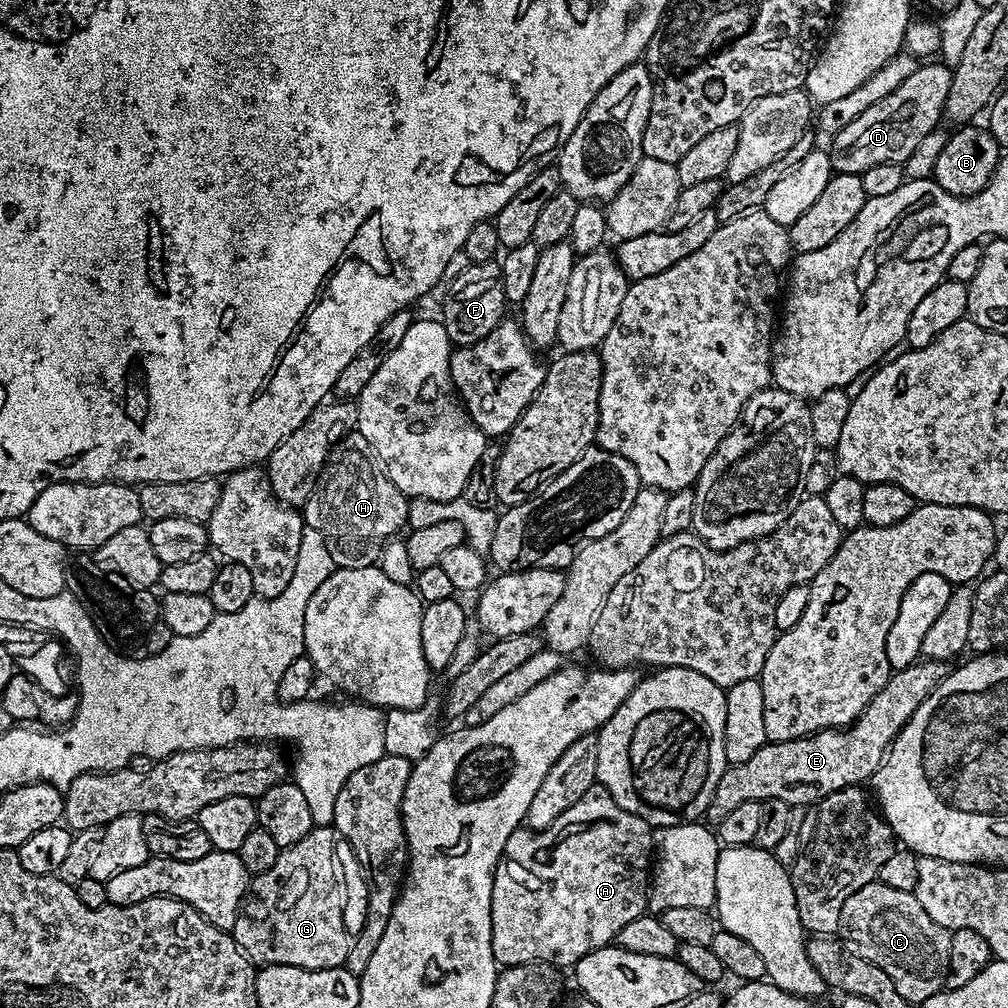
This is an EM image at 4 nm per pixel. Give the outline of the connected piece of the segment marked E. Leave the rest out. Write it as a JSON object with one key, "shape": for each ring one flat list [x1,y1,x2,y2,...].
{"shape":[[921,659,909,668,893,671,886,686,874,694,866,710,862,710,860,717,847,728,827,728,797,740,764,744,758,754,746,758,746,762,724,769,722,778,718,778,718,787,714,789,714,798,710,798,707,819,719,822,730,814,730,810,751,800,782,798,782,802,793,806,811,806,838,790,863,785,863,780,871,781,888,755,892,741,904,729,906,722,910,722,914,710,934,694,949,671,949,665,943,660]]}

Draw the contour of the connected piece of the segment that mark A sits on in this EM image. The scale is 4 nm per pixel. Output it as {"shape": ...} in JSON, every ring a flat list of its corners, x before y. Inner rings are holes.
{"shape":[[597,782,592,785,590,790,586,790,586,794,582,794,582,798,578,798,578,802,574,802,574,806,570,806,570,810,566,810,566,814,562,814,558,819,545,828,537,828,535,830,521,826,514,830,514,834,510,834,510,838,506,838,506,846,503,854,500,855,500,861,496,867,496,873,492,879,492,949,494,950,494,958,497,965,507,966,510,964,555,964,557,968,564,970,566,966,575,966,586,954,590,954,599,948,607,948,615,941,618,930,622,930,622,926,626,926,626,922,634,922,634,918,645,915,648,907,648,893,650,891,650,869,654,864,654,828,653,825,646,823,642,818,638,818,638,814,630,814,630,810,622,810,622,806,618,806,618,802,614,802,614,798,608,791,604,789,604,785]]}

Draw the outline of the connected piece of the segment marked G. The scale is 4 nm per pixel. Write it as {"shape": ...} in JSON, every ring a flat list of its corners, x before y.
{"shape":[[331,826,313,827,312,832,306,834,306,838,302,838,302,842,294,842,294,846,283,849,278,862,274,862,274,866,270,866,270,870,266,870,251,881,250,891,240,906,240,916,230,931,233,938,236,939,238,947,248,955,253,964,257,966,281,964,282,966,298,966,299,968,339,968,347,965,353,942,350,932,348,936,348,920,344,917,348,912,348,876,344,873,344,864,340,861,339,854,336,853,336,844,338,845,338,833,335,828]]}

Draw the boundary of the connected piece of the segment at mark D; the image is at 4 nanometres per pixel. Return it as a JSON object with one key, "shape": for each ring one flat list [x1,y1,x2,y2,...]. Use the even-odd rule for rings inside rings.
{"shape":[[928,62,919,66,893,93,874,102,841,132,833,135,830,140,833,173,859,176,866,170,879,168,881,164,903,165,904,160,914,154,918,142,922,142,926,134,937,131,939,124,936,123,942,120,950,91,952,71,943,62]]}

